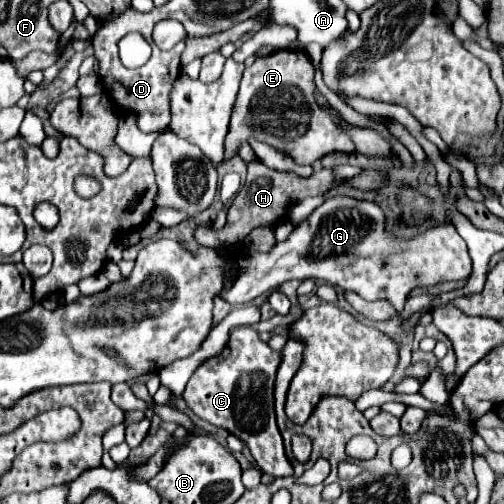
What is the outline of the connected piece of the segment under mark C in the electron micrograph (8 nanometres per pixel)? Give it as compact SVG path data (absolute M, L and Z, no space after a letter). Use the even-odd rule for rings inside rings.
M235 327L225 349L197 367L183 391L183 399L197 417L227 429L231 435L247 443L253 459L263 473L269 473L273 477L285 477L291 475L293 467L285 455L283 439L275 423L275 365L279 365L279 353L271 351L269 345L259 339L253 327Z

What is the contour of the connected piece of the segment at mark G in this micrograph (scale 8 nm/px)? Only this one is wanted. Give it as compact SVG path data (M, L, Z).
M345 195L327 199L293 229L287 241L277 243L271 251L255 253L243 249L237 255L239 271L235 283L231 289L221 291L219 297L227 303L247 303L289 279L321 279L345 291L355 291L367 301L389 301L401 311L407 293L415 285L433 285L471 275L467 245L453 225L431 229L411 241L393 239L383 227L385 215L375 203Z

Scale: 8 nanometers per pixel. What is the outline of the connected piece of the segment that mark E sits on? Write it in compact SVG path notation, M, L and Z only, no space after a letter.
M279 49L267 57L259 57L259 59L255 59L255 63L251 67L245 67L239 95L235 99L235 105L233 105L229 133L225 137L223 163L237 157L243 139L249 139L249 137L257 137L261 141L267 141L273 149L291 157L297 165L311 165L313 161L321 159L329 151L353 151L355 149L353 141L337 129L333 117L315 103L315 99L313 99L313 87L315 87L313 85L313 71L315 69L309 63L307 55L303 55L303 51L287 51L287 49Z

